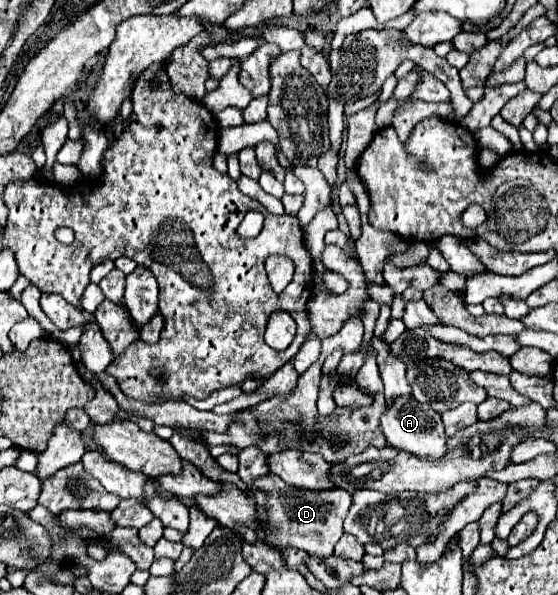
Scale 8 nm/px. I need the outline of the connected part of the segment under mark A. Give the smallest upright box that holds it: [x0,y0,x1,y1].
[381,397,447,461]

